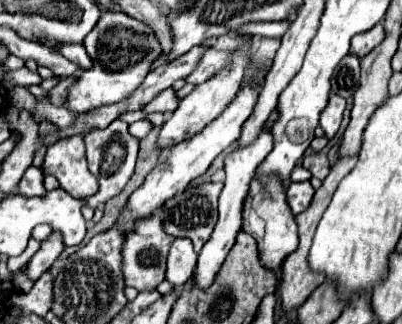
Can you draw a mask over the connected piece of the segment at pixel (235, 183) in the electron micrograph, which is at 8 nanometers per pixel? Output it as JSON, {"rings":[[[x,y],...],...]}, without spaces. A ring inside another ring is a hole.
{"rings":[[[276,113],[270,115],[270,119],[268,119],[268,123],[266,123],[266,127],[264,127],[264,131],[262,131],[262,135],[260,135],[252,145],[242,147],[242,149],[236,149],[236,151],[232,151],[232,153],[226,155],[226,161],[224,161],[226,183],[224,183],[224,189],[222,189],[222,193],[220,193],[220,207],[218,207],[220,217],[218,217],[218,223],[216,223],[216,227],[214,227],[210,239],[204,243],[204,247],[202,247],[200,255],[198,255],[198,265],[196,265],[196,273],[194,273],[194,285],[200,287],[200,289],[210,287],[210,283],[214,283],[216,273],[220,271],[220,267],[222,267],[226,255],[230,253],[230,249],[232,249],[232,245],[234,245],[234,241],[236,241],[236,235],[238,235],[238,231],[240,231],[242,201],[244,201],[244,197],[246,197],[246,193],[248,193],[248,185],[250,185],[252,177],[256,175],[258,163],[272,151],[272,137],[270,137],[268,129],[270,129],[270,125],[272,125],[274,119],[276,119]]]}

